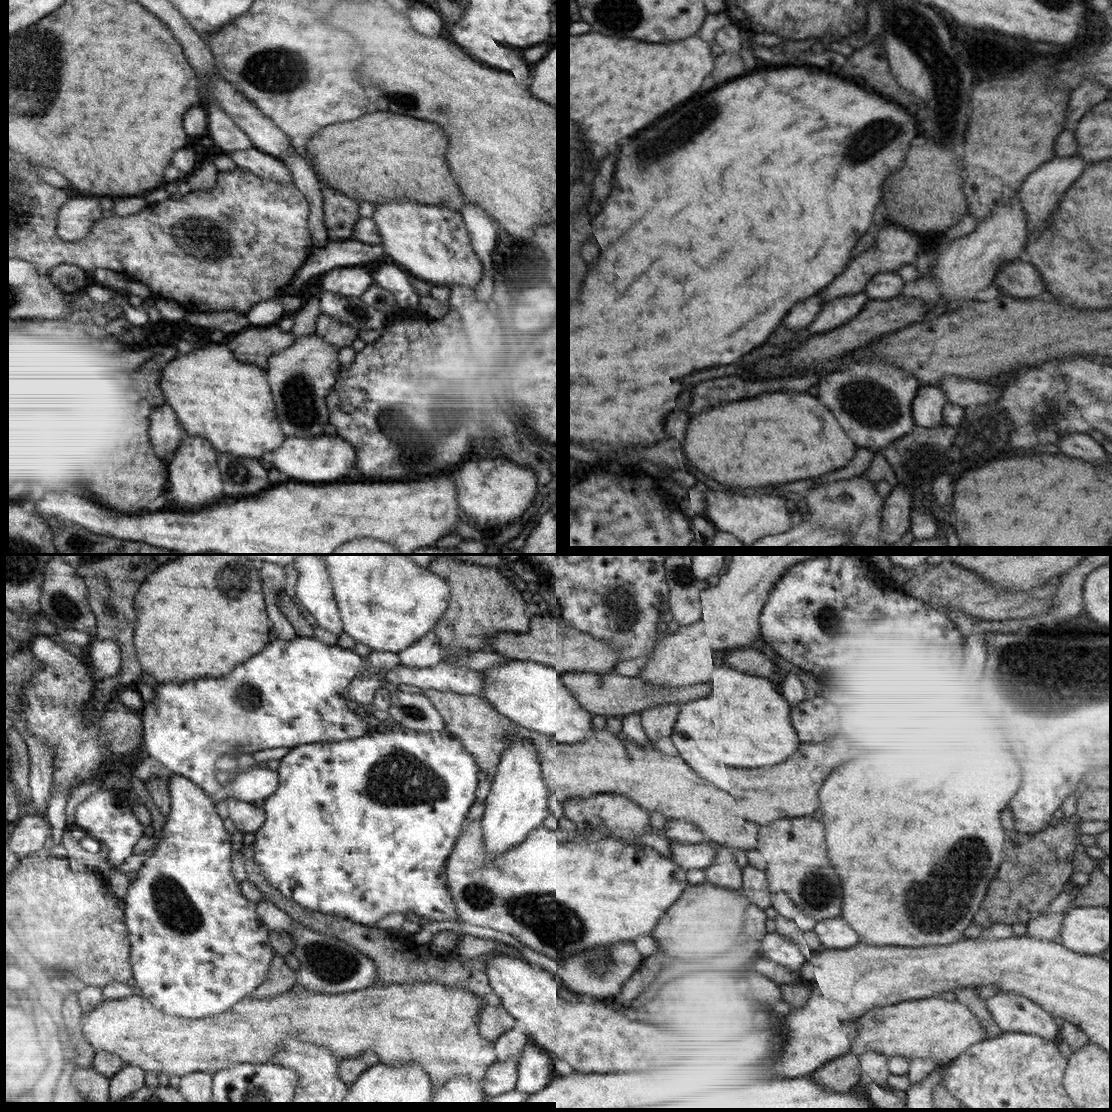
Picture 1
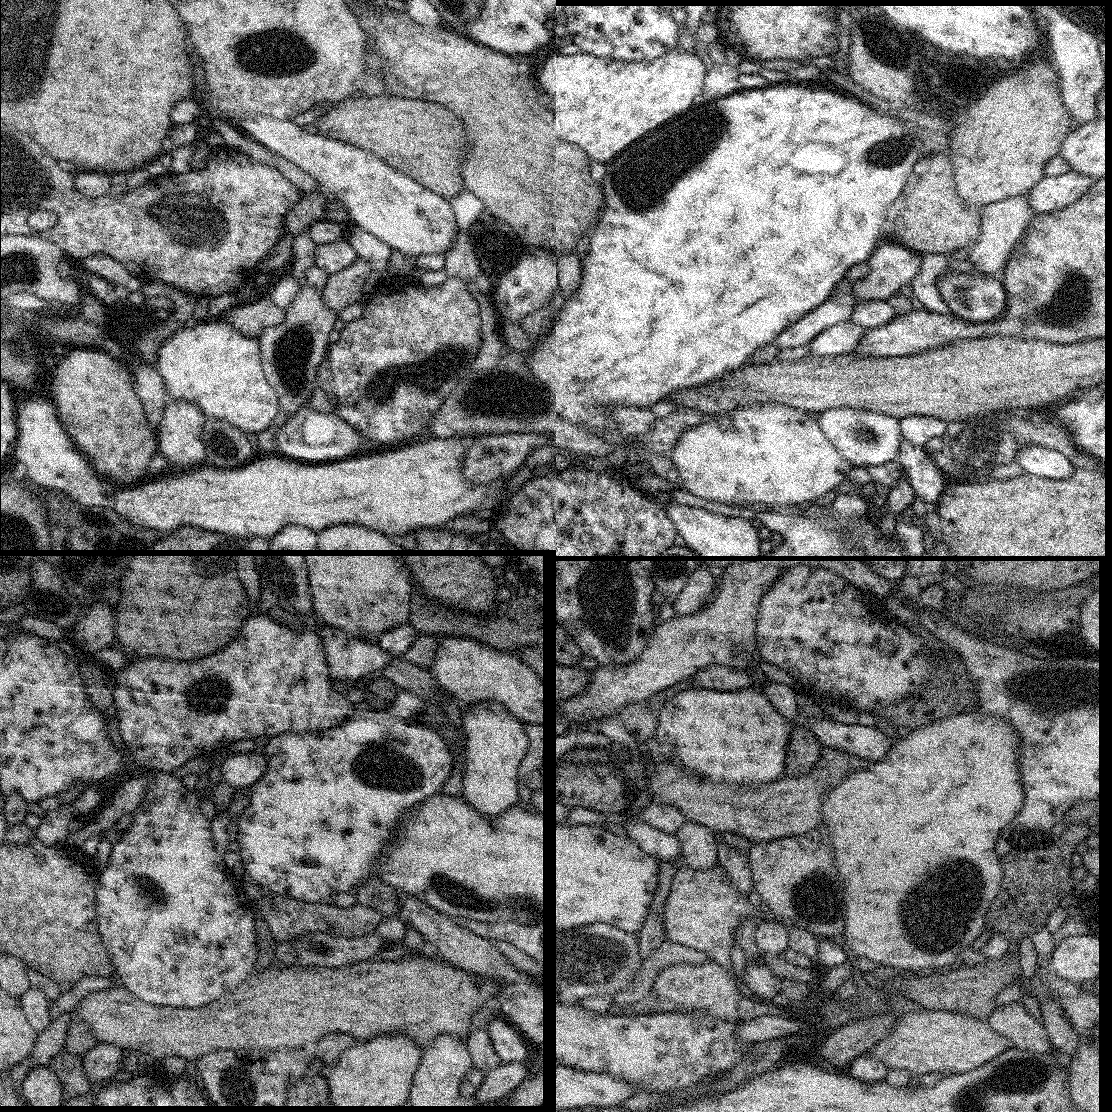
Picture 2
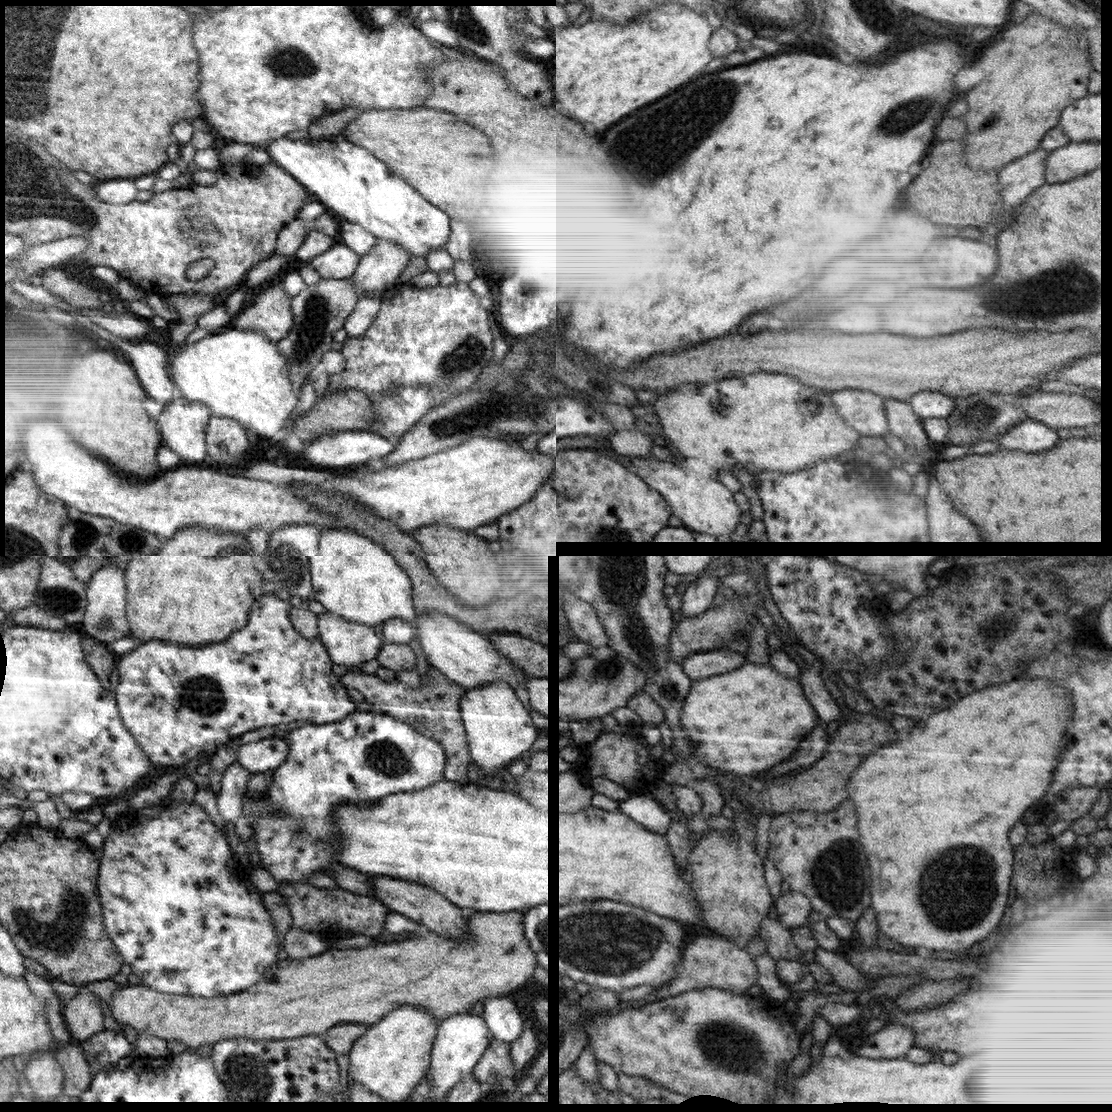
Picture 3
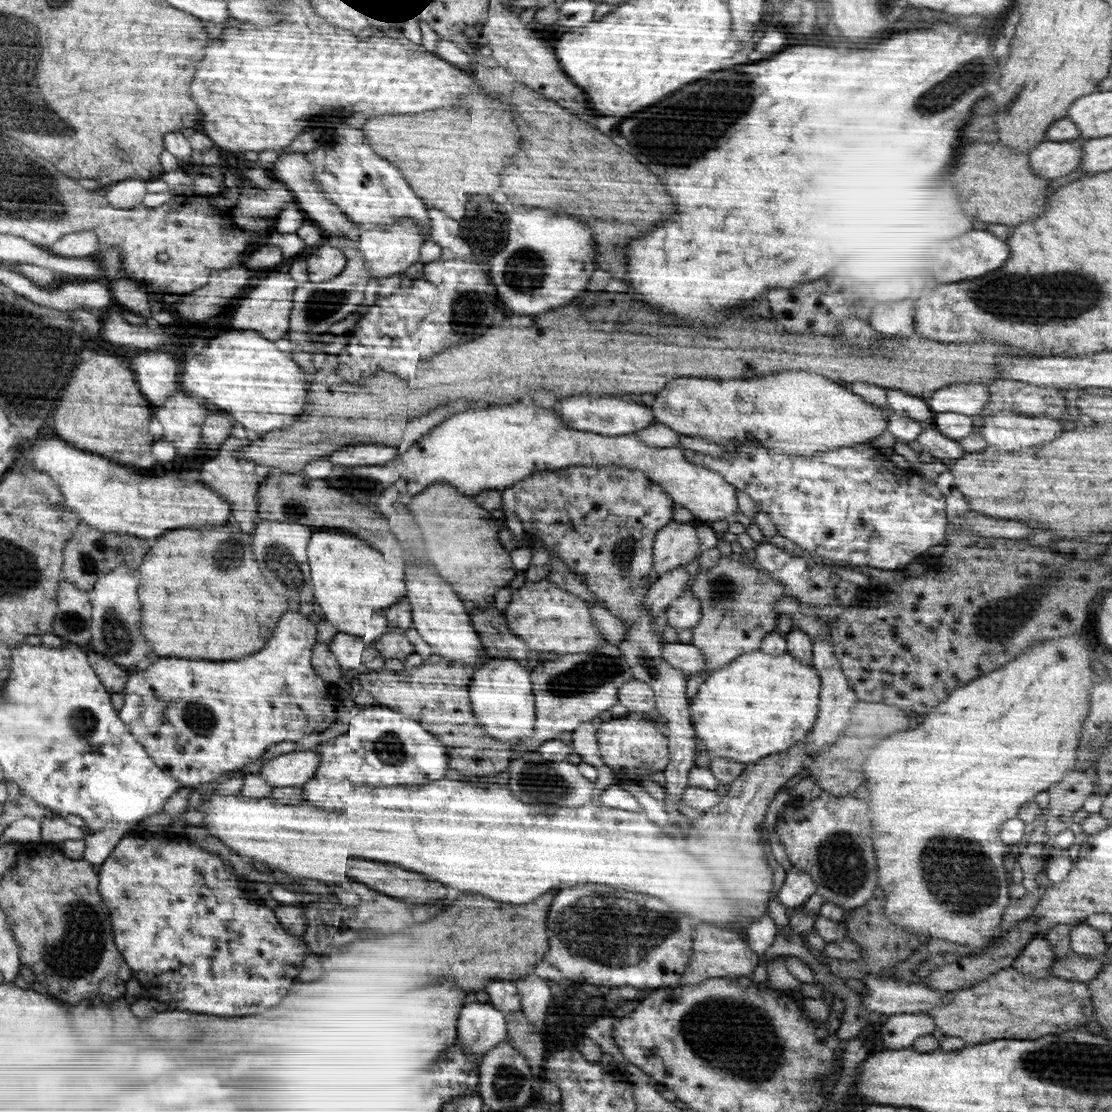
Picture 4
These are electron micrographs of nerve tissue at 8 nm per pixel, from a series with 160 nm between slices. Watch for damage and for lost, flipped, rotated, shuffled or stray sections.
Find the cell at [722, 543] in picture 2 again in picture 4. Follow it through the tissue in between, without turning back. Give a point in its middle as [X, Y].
[475, 450]

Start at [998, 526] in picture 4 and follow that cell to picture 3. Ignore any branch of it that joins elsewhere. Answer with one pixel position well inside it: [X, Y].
[947, 529]

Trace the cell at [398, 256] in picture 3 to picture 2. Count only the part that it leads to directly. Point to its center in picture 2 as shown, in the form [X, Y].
[347, 288]

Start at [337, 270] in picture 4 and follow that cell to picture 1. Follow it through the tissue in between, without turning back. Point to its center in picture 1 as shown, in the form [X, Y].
[350, 283]

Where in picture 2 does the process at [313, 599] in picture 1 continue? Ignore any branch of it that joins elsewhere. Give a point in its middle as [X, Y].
[280, 562]

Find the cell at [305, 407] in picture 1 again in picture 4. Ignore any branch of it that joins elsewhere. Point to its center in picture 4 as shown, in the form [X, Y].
[317, 307]

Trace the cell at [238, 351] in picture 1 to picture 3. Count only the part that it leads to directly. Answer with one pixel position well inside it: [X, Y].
[272, 314]

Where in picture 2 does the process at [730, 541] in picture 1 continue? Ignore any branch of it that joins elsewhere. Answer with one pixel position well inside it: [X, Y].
[700, 587]

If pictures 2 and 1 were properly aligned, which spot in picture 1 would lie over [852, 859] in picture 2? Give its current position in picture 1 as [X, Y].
[857, 835]

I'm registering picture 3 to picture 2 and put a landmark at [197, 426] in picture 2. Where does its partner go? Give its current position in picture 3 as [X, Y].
[200, 438]

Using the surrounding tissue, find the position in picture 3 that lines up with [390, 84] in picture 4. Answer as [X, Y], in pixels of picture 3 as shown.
[396, 76]

